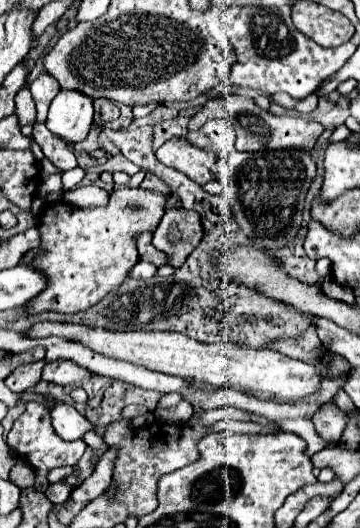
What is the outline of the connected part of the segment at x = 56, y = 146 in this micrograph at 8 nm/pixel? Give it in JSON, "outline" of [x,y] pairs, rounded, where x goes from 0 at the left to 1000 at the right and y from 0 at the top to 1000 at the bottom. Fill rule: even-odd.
{"outline":[[[97,233],[92,237],[92,259],[97,259],[97,271],[114,278],[114,286],[125,290],[125,297],[153,309],[153,316],[164,316],[169,324],[186,324],[186,320],[203,320],[214,316],[214,301],[197,286],[197,278],[164,263],[153,252],[142,252],[125,233]]]}

